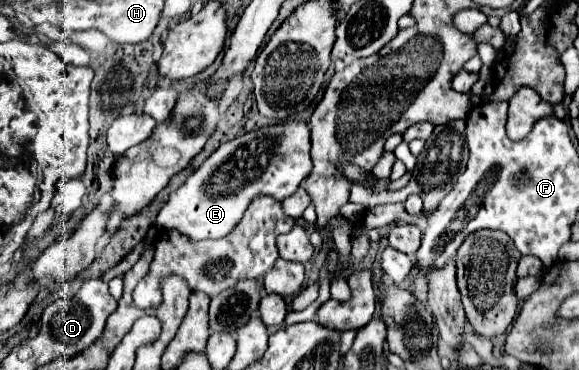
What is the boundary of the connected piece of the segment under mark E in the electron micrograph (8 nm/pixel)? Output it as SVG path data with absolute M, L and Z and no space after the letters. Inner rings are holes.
M287 119L245 133L223 143L175 193L169 195L169 201L155 219L155 227L177 229L189 235L191 241L225 237L239 223L247 203L255 195L271 195L281 201L297 191L301 181L311 173L311 167L311 131L305 121Z

